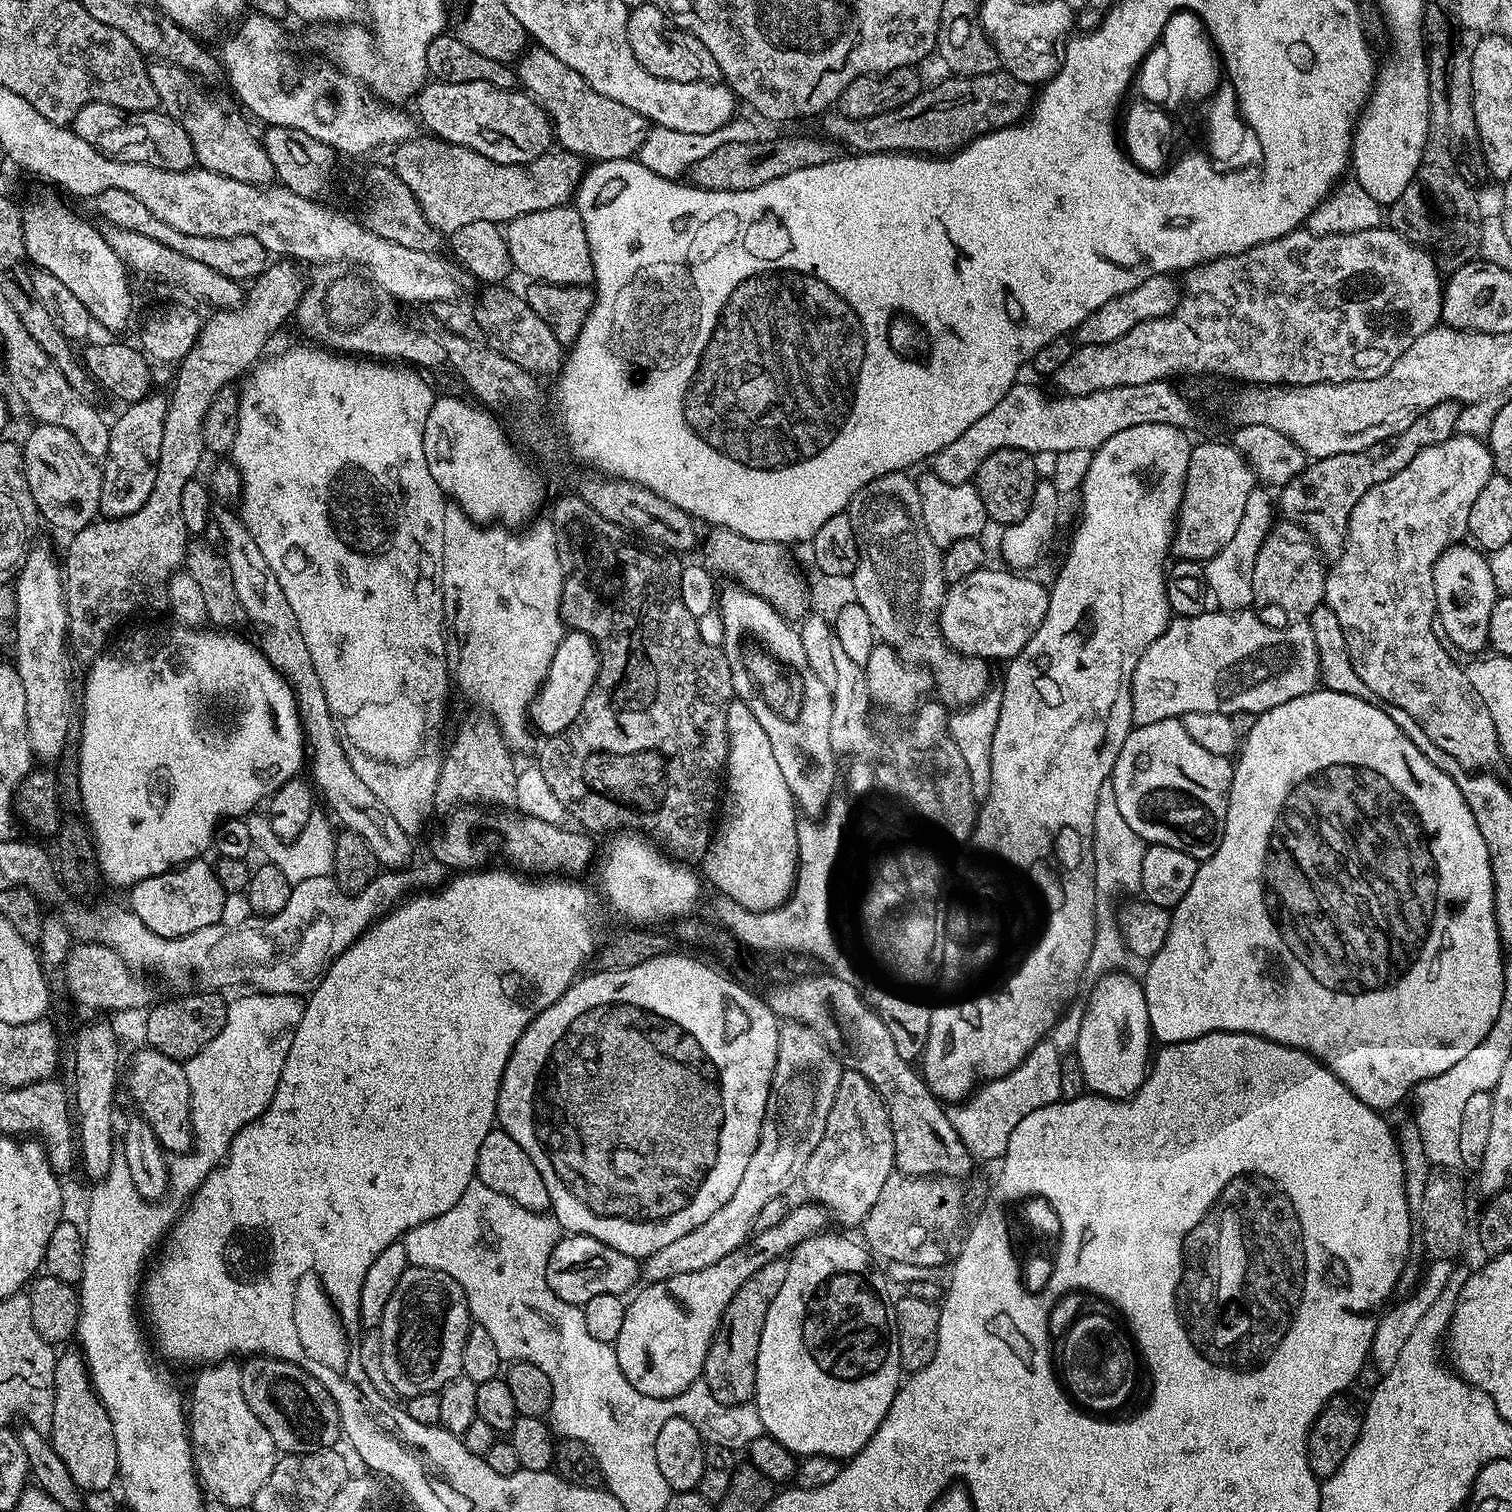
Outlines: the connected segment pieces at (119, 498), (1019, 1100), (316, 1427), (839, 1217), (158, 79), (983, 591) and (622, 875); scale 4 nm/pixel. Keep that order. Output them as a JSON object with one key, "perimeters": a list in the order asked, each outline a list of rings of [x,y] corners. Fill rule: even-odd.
{"perimeters":[[[[149,394],[137,404],[129,404],[124,413],[111,421],[108,433],[110,446],[102,464],[100,477],[101,517],[120,520],[146,506],[150,490],[154,490],[154,478],[158,478],[158,458],[162,454],[162,432],[168,414],[169,397]]],[[[1052,1038],[1039,1040],[1030,1050],[1030,1054],[1010,1074],[999,1076],[996,1080],[981,1083],[976,1091],[967,1100],[957,1103],[956,1109],[948,1112],[948,1118],[954,1130],[958,1132],[958,1138],[966,1146],[966,1150],[977,1161],[999,1161],[1006,1154],[1006,1146],[1010,1142],[1010,1134],[1014,1134],[1014,1126],[1026,1118],[1026,1114],[1034,1114],[1034,1110],[1042,1110],[1042,1106],[1050,1106],[1061,1099],[1062,1090],[1062,1051]]],[[[250,1356],[240,1364],[242,1374],[242,1395],[246,1398],[250,1410],[254,1410],[254,1418],[270,1430],[270,1438],[274,1438],[277,1449],[284,1454],[306,1454],[317,1452],[323,1448],[333,1447],[342,1436],[340,1426],[340,1412],[336,1408],[334,1398],[306,1370],[299,1368],[297,1364],[291,1364],[285,1360],[279,1360],[273,1356]]],[[[845,1071],[834,1094],[834,1106],[830,1106],[830,1118],[826,1118],[822,1142],[818,1142],[804,1167],[802,1185],[808,1191],[807,1199],[819,1204],[835,1223],[837,1220],[844,1227],[841,1229],[859,1229],[895,1166],[894,1134],[878,1090],[862,1074]]],[[[149,63],[148,73],[150,82],[154,82],[154,94],[158,94],[160,99],[160,108],[174,117],[186,134],[190,134],[199,167],[246,184],[268,186],[273,183],[276,171],[264,145],[257,137],[256,140],[252,137],[244,121],[245,113],[231,99],[219,100],[211,96],[208,93],[211,91],[201,81],[173,64]]],[[[979,568],[970,578],[962,578],[947,589],[940,608],[940,633],[953,651],[989,662],[1007,662],[1020,653],[1022,646],[1034,638],[1034,630],[1042,626],[1048,588],[1031,580],[1031,575],[1000,568]]],[[[635,830],[617,831],[612,838],[600,868],[600,888],[609,906],[625,916],[632,923],[629,925],[660,926],[663,920],[675,922],[695,913],[692,911],[700,900],[701,877],[696,877],[687,863],[672,859],[649,837]]]]}

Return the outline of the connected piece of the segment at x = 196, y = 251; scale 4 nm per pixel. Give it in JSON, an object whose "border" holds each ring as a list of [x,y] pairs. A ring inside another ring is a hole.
{"border":[[[102,190],[102,194],[94,197],[96,212],[103,223],[113,224],[122,230],[134,230],[134,234],[146,234],[146,238],[154,238],[154,242],[162,242],[170,246],[170,250],[178,250],[186,254],[186,258],[194,258],[210,266],[210,270],[218,270],[218,274],[226,274],[226,278],[237,282],[251,282],[264,273],[270,263],[270,253],[253,236],[235,236],[234,238],[198,238],[190,234],[182,234],[182,230],[174,230],[174,226],[166,226],[162,218],[154,218],[138,198],[126,194],[123,190]]]}

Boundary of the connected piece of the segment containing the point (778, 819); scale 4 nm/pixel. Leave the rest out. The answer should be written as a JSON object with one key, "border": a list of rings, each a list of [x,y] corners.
{"border":[[[733,699],[732,705],[728,707],[726,726],[728,727],[728,758],[726,761],[726,795],[722,800],[722,816],[724,812],[724,821],[721,824],[719,821],[712,841],[708,843],[708,849],[702,861],[702,867],[704,867],[705,872],[703,872],[703,875],[706,877],[706,880],[706,875],[708,875],[708,880],[716,887],[714,889],[717,893],[729,895],[730,898],[734,898],[734,902],[746,906],[746,910],[765,912],[784,903],[790,893],[792,893],[792,884],[796,880],[796,821],[798,819],[798,807],[790,794],[790,786],[786,786],[786,778],[782,778],[782,770],[778,766],[777,759],[774,758],[774,750],[770,748],[770,738],[766,738],[766,730],[762,730],[762,725],[758,723],[758,718],[754,718],[750,706],[746,706],[742,700]]]}

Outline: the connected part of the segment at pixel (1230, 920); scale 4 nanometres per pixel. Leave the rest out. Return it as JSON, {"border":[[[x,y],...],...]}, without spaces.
{"border":[[[1313,690],[1298,698],[1290,698],[1290,702],[1282,702],[1282,706],[1274,706],[1270,711],[1257,715],[1254,730],[1250,730],[1250,734],[1242,742],[1242,747],[1234,760],[1232,789],[1228,795],[1222,842],[1209,860],[1199,861],[1200,869],[1198,874],[1194,874],[1194,883],[1191,884],[1190,890],[1186,890],[1186,898],[1182,898],[1182,902],[1178,902],[1176,907],[1171,909],[1172,921],[1170,930],[1166,934],[1166,942],[1162,942],[1162,950],[1158,950],[1158,954],[1154,954],[1147,961],[1148,969],[1145,970],[1144,976],[1142,975],[1152,1035],[1161,1045],[1197,1040],[1211,1032],[1245,1032],[1261,1036],[1263,1040],[1309,1052],[1313,1058],[1324,1063],[1355,1096],[1362,1098],[1366,1106],[1385,1110],[1384,1108],[1392,1108],[1395,1104],[1406,1100],[1416,1085],[1421,1084],[1426,1078],[1434,1078],[1438,1074],[1443,1074],[1445,1070],[1450,1070],[1450,1066],[1462,1062],[1462,1058],[1466,1058],[1466,1054],[1470,1054],[1470,1050],[1474,1050],[1474,1046],[1478,1046],[1478,1042],[1482,1042],[1482,1038],[1490,1034],[1490,1026],[1494,1026],[1498,1018],[1498,1010],[1502,1010],[1506,963],[1506,957],[1504,957],[1506,952],[1500,943],[1494,910],[1494,878],[1490,850],[1486,850],[1486,838],[1482,838],[1482,830],[1478,830],[1478,822],[1474,822],[1474,814],[1470,814],[1470,806],[1466,806],[1466,798],[1462,798],[1462,790],[1454,786],[1454,778],[1438,770],[1438,766],[1434,766],[1434,762],[1430,762],[1430,758],[1426,758],[1426,754],[1422,754],[1422,750],[1418,750],[1418,746],[1414,746],[1414,742],[1410,742],[1406,734],[1402,734],[1399,719],[1391,711],[1388,713],[1383,710],[1388,711],[1372,700],[1363,700],[1354,698],[1350,694],[1338,694],[1327,690]]]}

